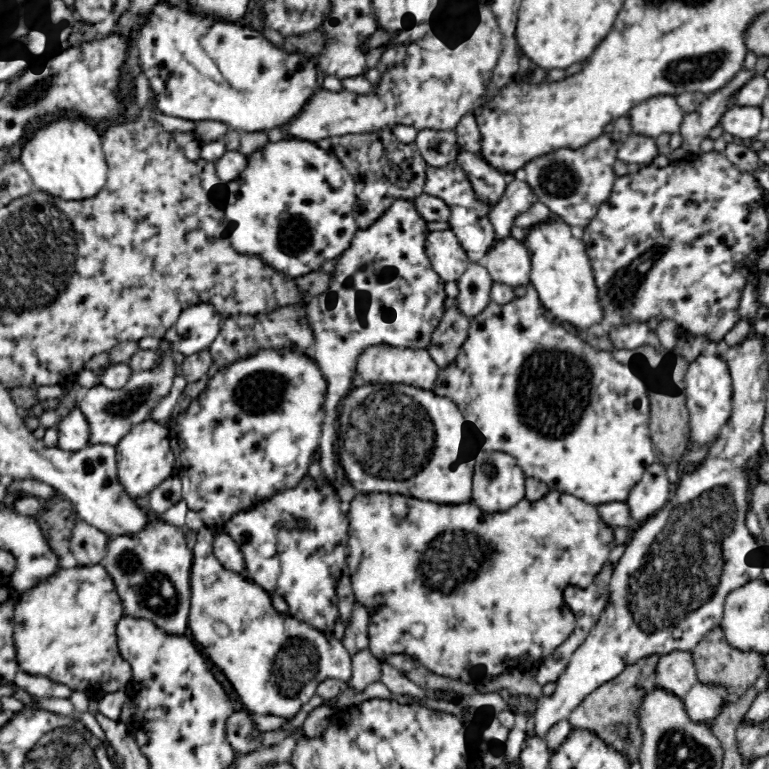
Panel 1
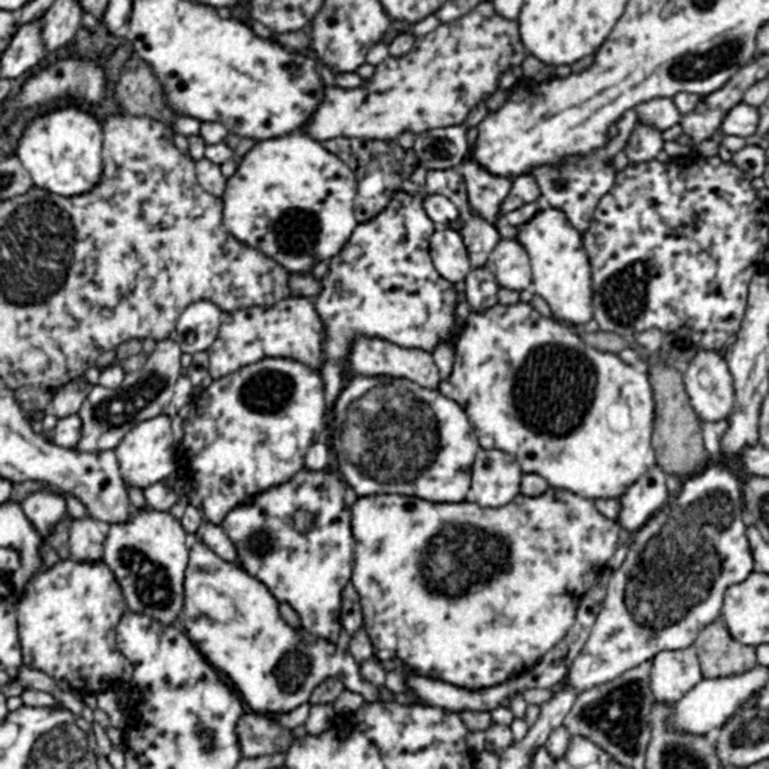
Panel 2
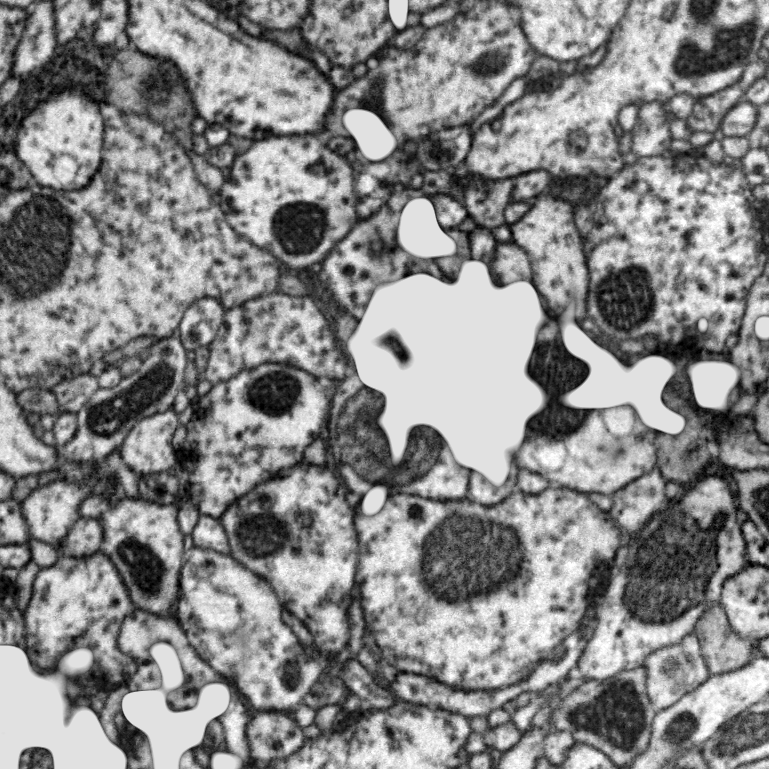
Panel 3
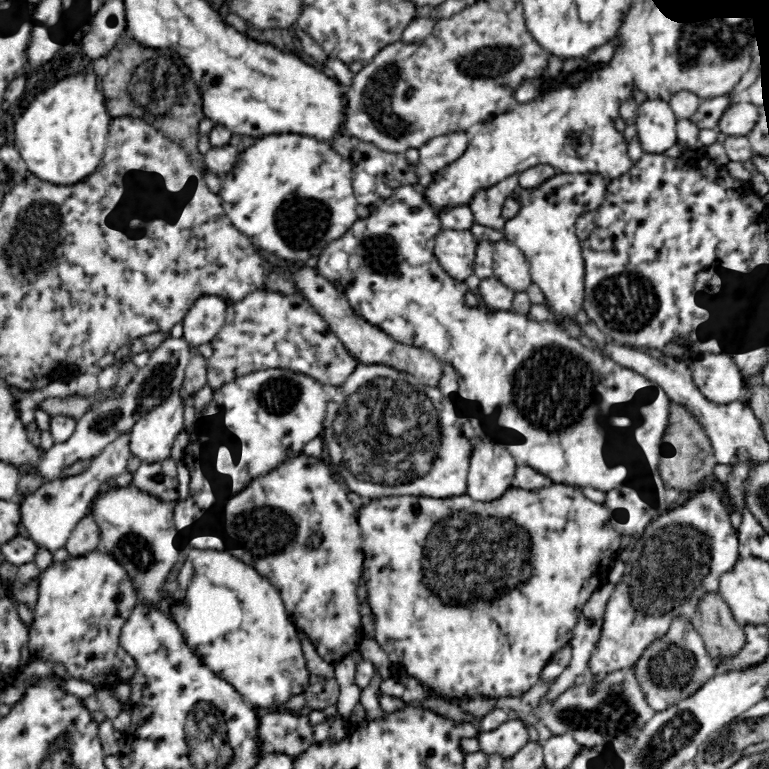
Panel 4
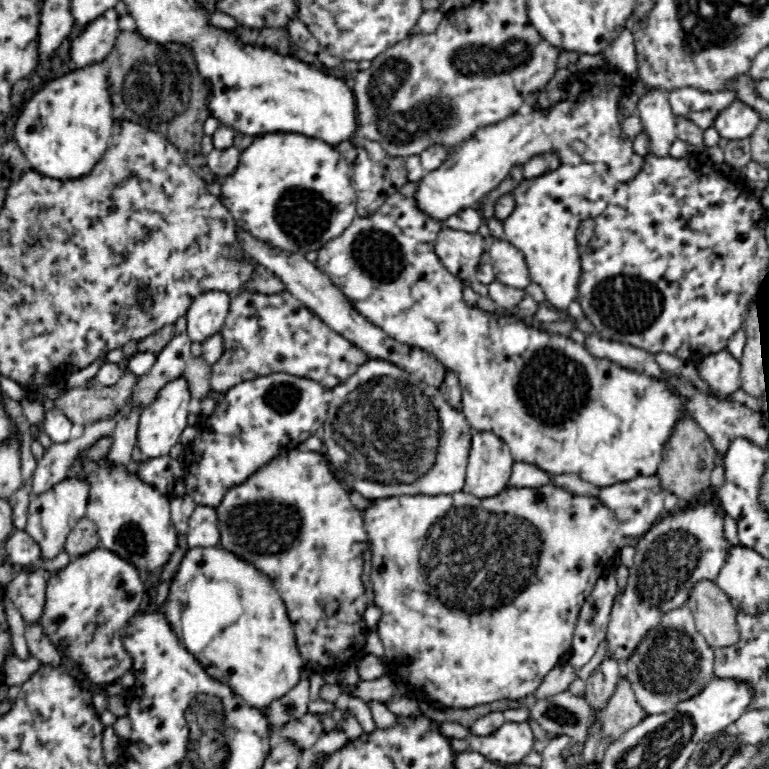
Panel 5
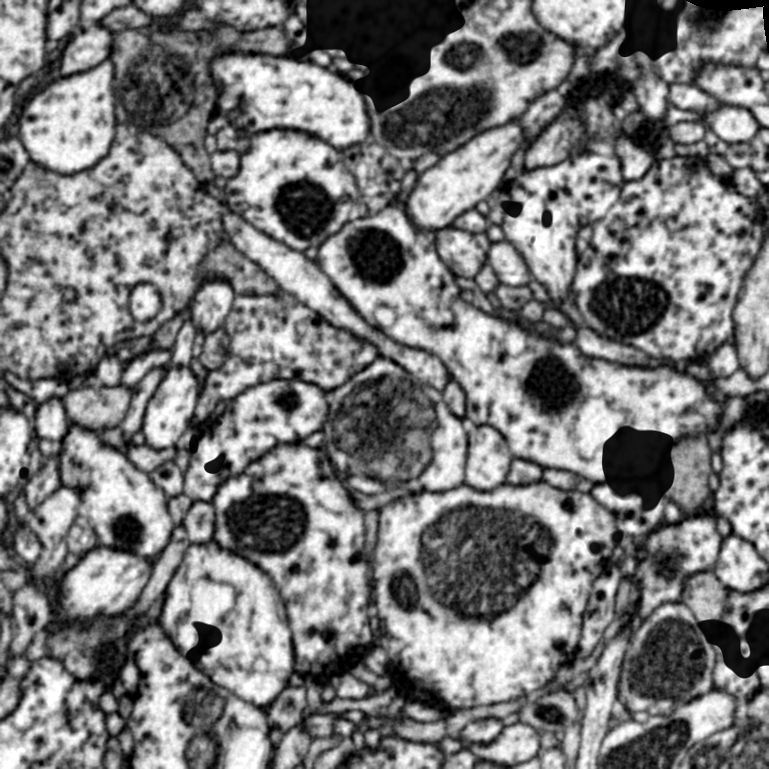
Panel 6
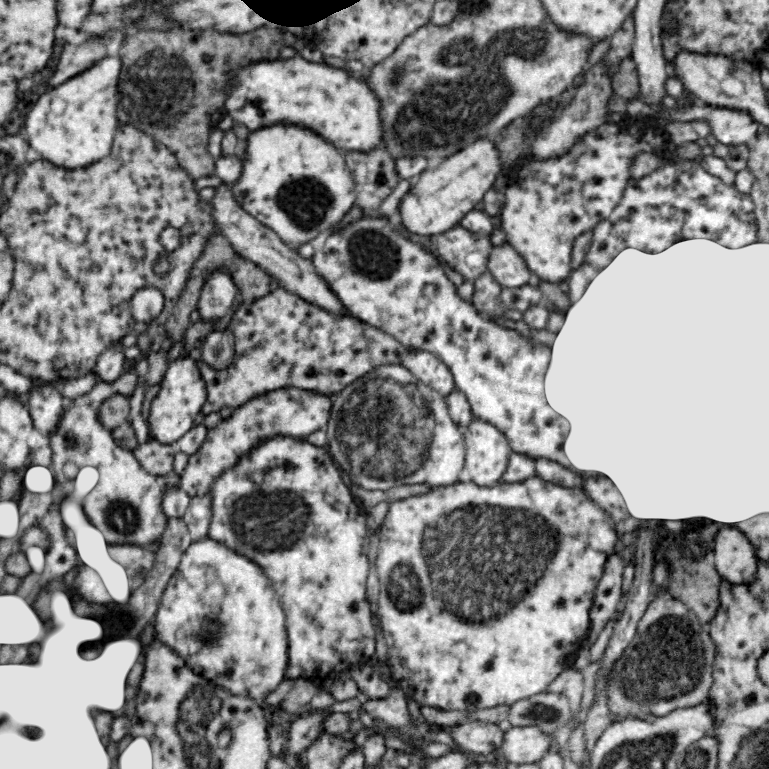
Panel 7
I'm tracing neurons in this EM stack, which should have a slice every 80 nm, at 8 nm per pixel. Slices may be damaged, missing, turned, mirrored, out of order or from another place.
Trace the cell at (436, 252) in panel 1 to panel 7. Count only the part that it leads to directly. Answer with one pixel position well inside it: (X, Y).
(466, 252)

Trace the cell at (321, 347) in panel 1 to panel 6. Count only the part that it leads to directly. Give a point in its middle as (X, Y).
(607, 422)

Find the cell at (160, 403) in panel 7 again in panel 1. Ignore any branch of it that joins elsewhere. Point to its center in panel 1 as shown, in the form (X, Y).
(144, 459)

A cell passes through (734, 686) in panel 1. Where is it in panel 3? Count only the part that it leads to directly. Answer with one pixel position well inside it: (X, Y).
(723, 650)

